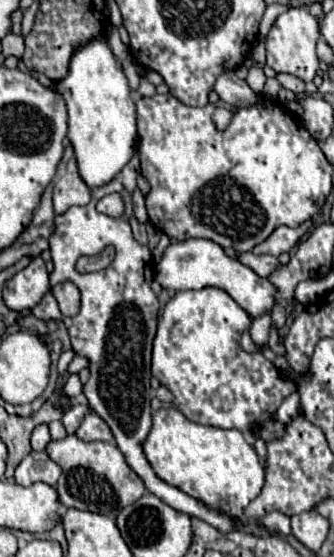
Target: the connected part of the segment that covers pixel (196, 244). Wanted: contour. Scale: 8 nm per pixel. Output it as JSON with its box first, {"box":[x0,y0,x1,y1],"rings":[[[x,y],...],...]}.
{"box":[154,239,274,317],"rings":[[[184,239],[178,243],[170,243],[162,255],[162,261],[154,267],[154,279],[164,289],[174,291],[218,287],[226,291],[244,311],[248,311],[250,317],[258,317],[274,305],[274,287],[270,285],[270,281],[258,277],[236,257],[228,257],[226,251],[210,239]]]}

